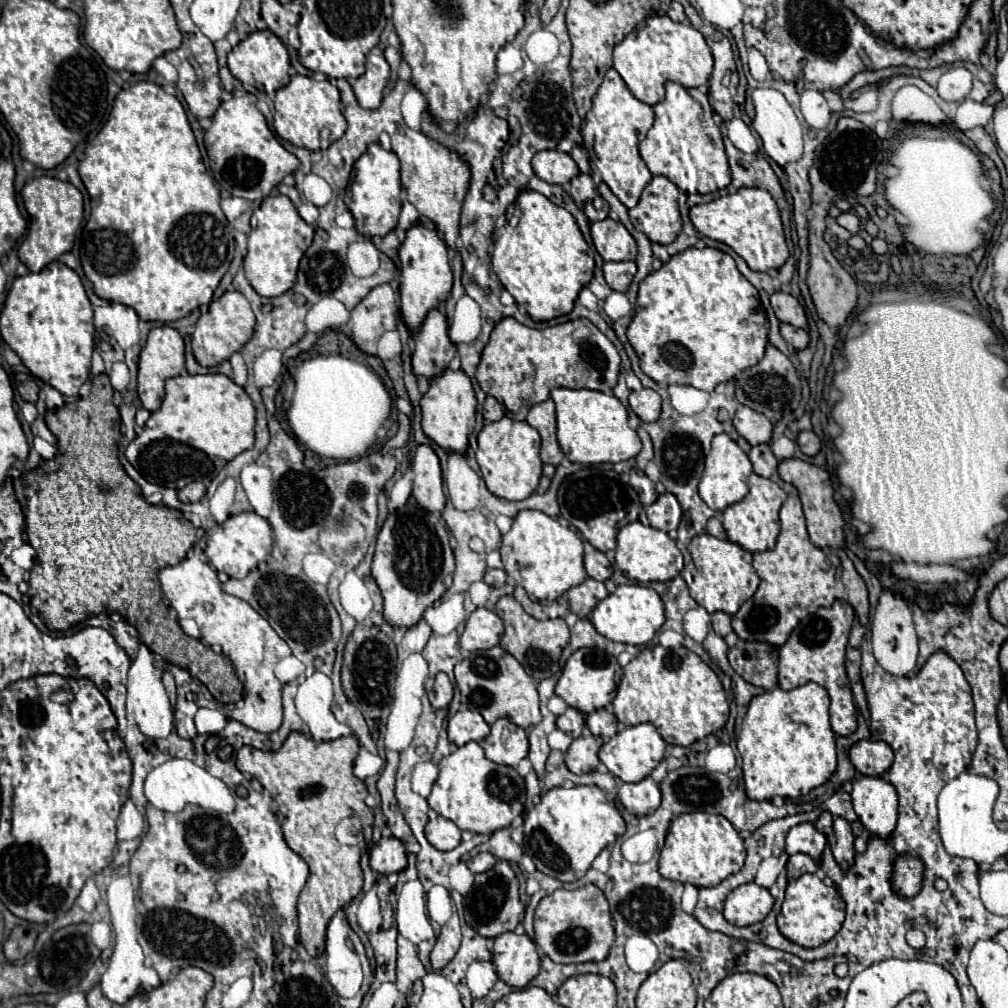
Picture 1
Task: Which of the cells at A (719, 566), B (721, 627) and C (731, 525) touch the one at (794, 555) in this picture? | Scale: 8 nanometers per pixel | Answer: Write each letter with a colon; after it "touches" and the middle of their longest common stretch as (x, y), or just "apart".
A: touches (757, 575)
B: touches (730, 623)
C: touches (778, 517)

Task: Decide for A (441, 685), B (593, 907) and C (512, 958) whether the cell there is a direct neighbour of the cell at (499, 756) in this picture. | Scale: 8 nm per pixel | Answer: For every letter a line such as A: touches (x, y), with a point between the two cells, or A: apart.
A: apart
B: apart
C: apart

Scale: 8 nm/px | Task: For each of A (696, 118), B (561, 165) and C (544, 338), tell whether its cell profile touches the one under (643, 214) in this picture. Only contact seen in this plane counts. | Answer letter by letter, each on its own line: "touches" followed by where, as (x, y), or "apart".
A: touches (669, 180)
B: apart
C: apart

